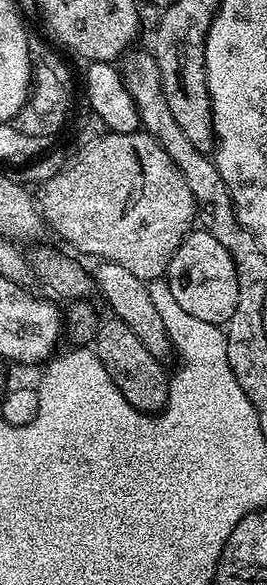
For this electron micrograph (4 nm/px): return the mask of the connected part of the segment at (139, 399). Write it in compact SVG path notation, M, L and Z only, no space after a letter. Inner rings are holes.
M113 317L105 318L96 335L94 352L114 380L115 386L136 410L154 415L167 406L169 374L160 366L163 364L159 358L150 355L150 351L139 342L137 335L126 323Z

